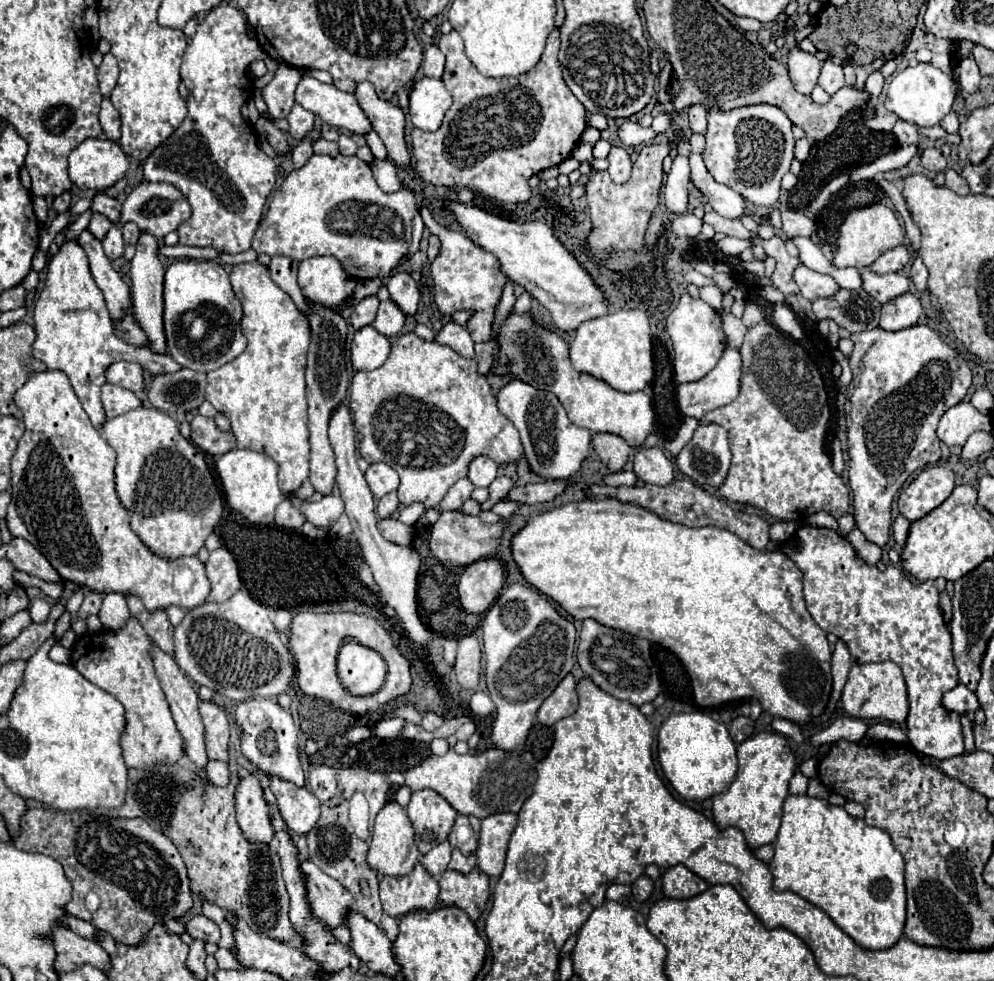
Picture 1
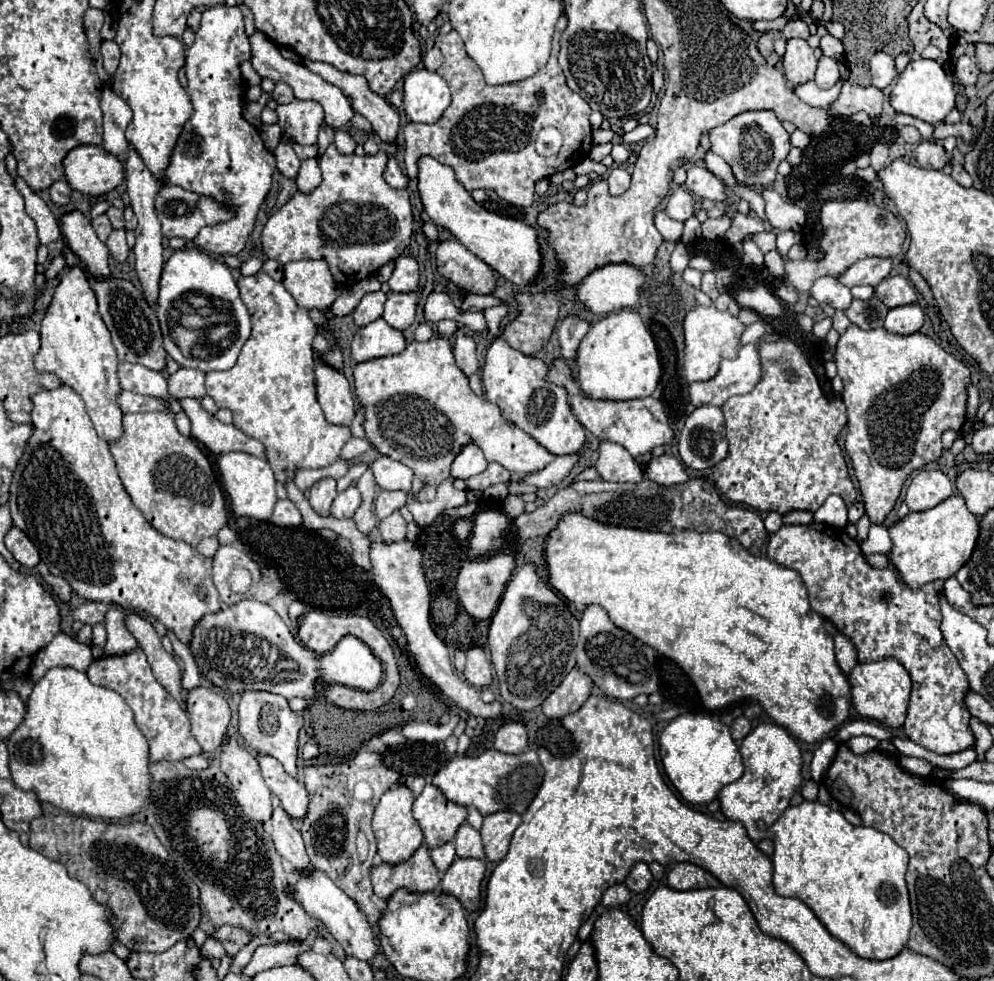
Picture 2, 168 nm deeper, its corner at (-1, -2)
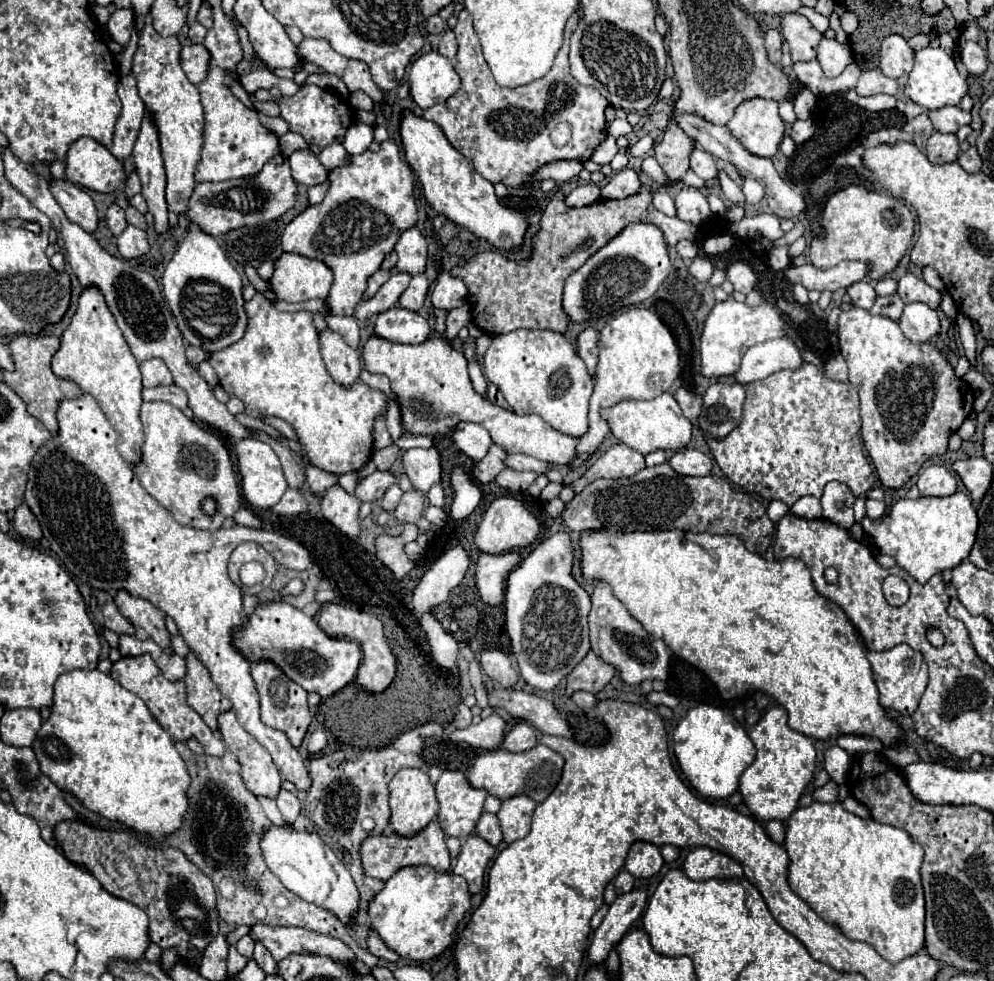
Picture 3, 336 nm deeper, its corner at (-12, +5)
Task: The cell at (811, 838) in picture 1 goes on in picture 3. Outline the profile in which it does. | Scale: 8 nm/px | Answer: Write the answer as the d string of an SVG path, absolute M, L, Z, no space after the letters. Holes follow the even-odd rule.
M816 801L792 813L784 849L790 857L788 883L792 891L848 939L872 945L890 963L924 949L924 891L920 883L924 849L904 829L860 819L838 801Z

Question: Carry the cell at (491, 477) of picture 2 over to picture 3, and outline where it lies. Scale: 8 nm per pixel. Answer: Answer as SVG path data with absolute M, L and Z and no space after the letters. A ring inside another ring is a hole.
M508 455L506 457L506 467L514 469L514 471L536 471L536 473L546 473L548 471L548 463L544 461L538 461L534 457L528 457L528 455Z

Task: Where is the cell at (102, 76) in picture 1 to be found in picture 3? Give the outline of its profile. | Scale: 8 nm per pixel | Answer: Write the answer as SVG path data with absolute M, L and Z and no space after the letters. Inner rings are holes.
M116 9L110 19L108 19L108 31L110 31L110 37L120 43L122 47L128 47L128 41L130 41L130 33L132 33L132 19L134 17L134 11L130 9Z

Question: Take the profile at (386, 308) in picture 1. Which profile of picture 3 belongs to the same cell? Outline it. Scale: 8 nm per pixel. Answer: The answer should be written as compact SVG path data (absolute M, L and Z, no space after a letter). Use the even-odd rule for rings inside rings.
M414 275L408 289L402 293L398 305L408 309L408 311L418 311L426 301L426 293L428 293L426 277L424 275Z

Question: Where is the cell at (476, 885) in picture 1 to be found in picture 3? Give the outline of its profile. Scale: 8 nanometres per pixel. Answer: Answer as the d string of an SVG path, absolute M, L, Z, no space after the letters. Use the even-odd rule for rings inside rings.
M470 835L460 849L458 863L452 869L454 875L460 875L468 881L470 893L480 893L484 887L484 873L488 863L494 859L494 847L488 845L478 835Z

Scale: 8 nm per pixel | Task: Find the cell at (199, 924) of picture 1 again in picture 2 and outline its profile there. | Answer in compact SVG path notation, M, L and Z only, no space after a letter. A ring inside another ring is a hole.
M221 926L221 928L215 930L213 938L217 938L217 940L223 942L223 946L225 946L225 950L227 950L229 956L235 956L245 944L251 942L253 936L247 934L247 932L243 932L241 928L235 928L235 926Z

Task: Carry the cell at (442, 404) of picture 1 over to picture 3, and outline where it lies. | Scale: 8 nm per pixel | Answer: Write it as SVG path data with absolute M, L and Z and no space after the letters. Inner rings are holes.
M432 335L420 345L400 345L380 337L370 337L362 349L362 359L366 371L390 379L392 393L400 405L402 427L410 435L438 439L452 435L456 423L478 423L488 429L492 441L506 453L532 455L554 465L568 465L574 459L578 439L552 429L538 415L516 415L476 393L468 377L464 353L444 337Z

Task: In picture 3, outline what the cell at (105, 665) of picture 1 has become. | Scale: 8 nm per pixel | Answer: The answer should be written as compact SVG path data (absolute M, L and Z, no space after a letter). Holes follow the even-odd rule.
M148 653L140 657L118 659L110 669L110 677L118 681L122 687L126 687L128 691L136 693L146 703L146 707L150 709L154 719L160 723L160 727L164 727L170 733L172 741L188 741L190 737L194 737L198 739L198 743L204 747L208 755L218 755L218 757L224 755L224 743L218 739L214 731L210 731L210 727L202 721L202 717L186 703L184 681L168 681Z

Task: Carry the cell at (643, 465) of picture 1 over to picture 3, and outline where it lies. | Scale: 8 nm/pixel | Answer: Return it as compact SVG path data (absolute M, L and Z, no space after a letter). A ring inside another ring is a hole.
M684 447L680 451L676 451L670 459L668 465L680 473L680 475L692 475L692 477L704 477L712 471L712 461L710 457L706 457L704 453L692 449L692 447Z

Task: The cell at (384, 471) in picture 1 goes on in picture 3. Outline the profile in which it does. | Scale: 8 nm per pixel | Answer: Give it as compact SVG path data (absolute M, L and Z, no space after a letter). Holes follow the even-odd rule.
M432 447L428 449L408 449L402 453L402 467L404 475L412 481L412 485L420 493L428 493L428 489L440 481L440 459L438 451Z

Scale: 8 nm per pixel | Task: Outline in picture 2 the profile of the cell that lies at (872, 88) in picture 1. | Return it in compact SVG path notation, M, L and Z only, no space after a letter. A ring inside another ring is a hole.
M875 52L871 56L869 68L871 68L873 86L877 86L879 90L887 88L895 80L895 76L899 74L897 68L895 68L895 58L891 54L887 54L887 52Z

